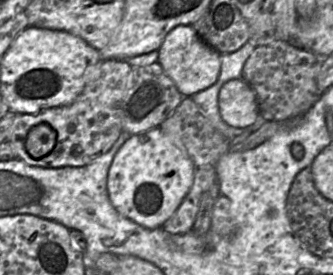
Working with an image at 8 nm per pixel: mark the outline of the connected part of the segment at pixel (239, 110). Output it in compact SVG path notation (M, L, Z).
M242 79L226 82L218 95L220 115L225 123L234 128L247 128L259 115L253 89Z

